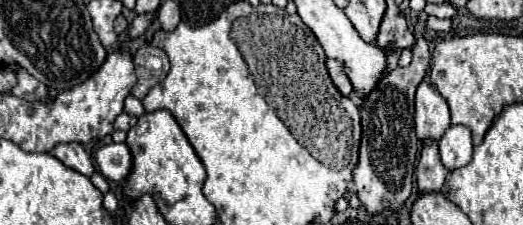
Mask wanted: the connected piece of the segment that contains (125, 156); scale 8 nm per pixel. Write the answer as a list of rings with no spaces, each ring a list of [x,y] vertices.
[[[110,143],[96,151],[98,171],[110,181],[126,181],[132,173],[132,153],[126,143]]]

